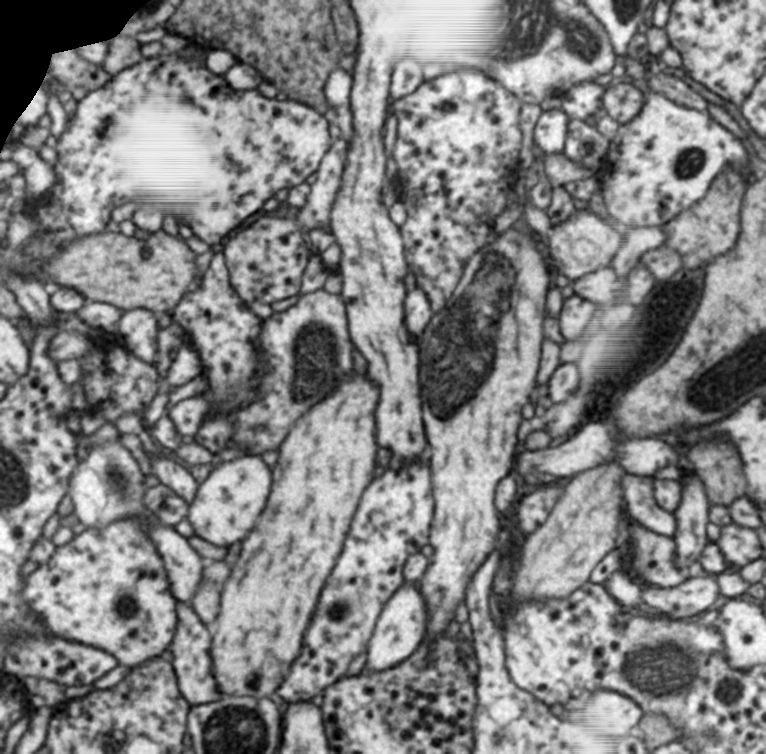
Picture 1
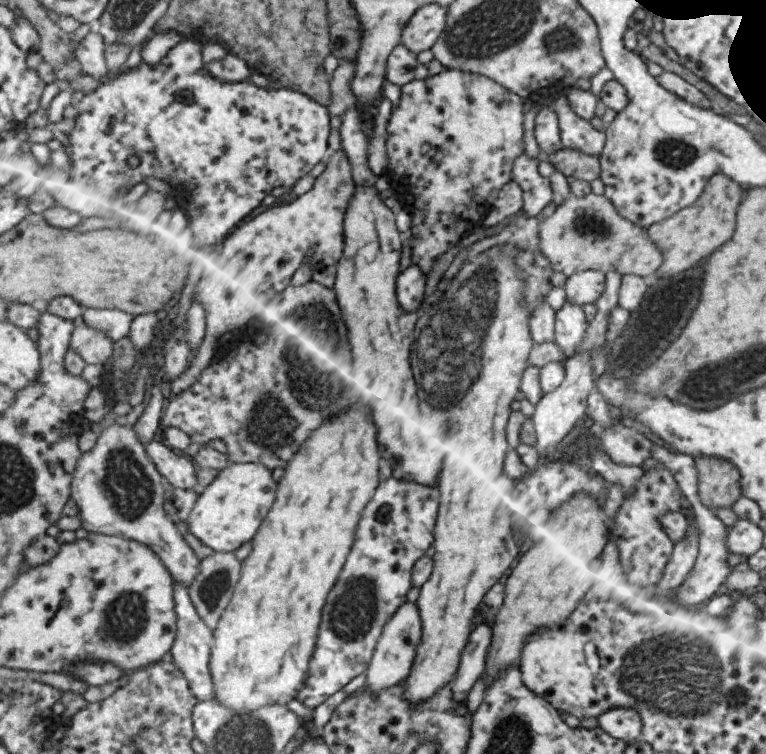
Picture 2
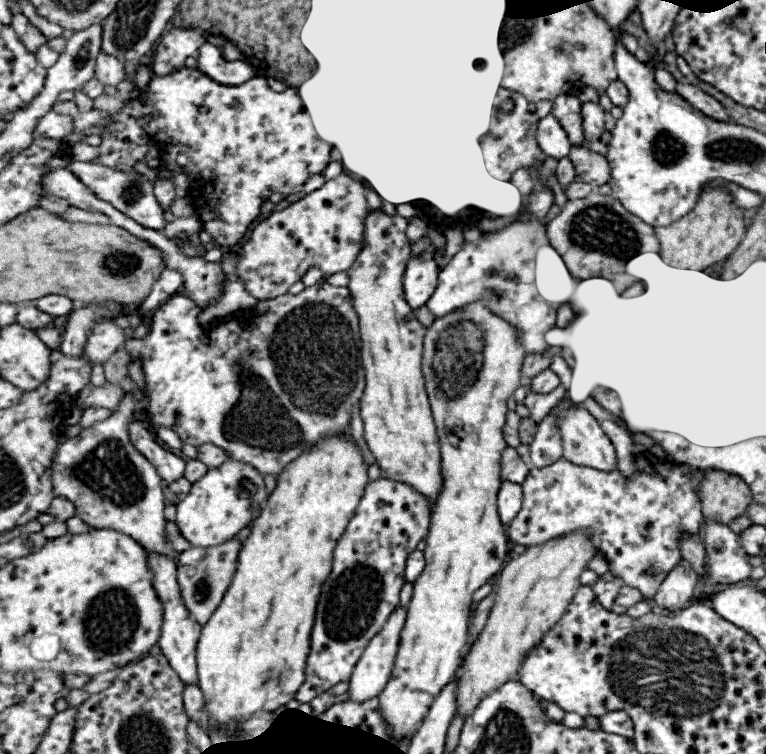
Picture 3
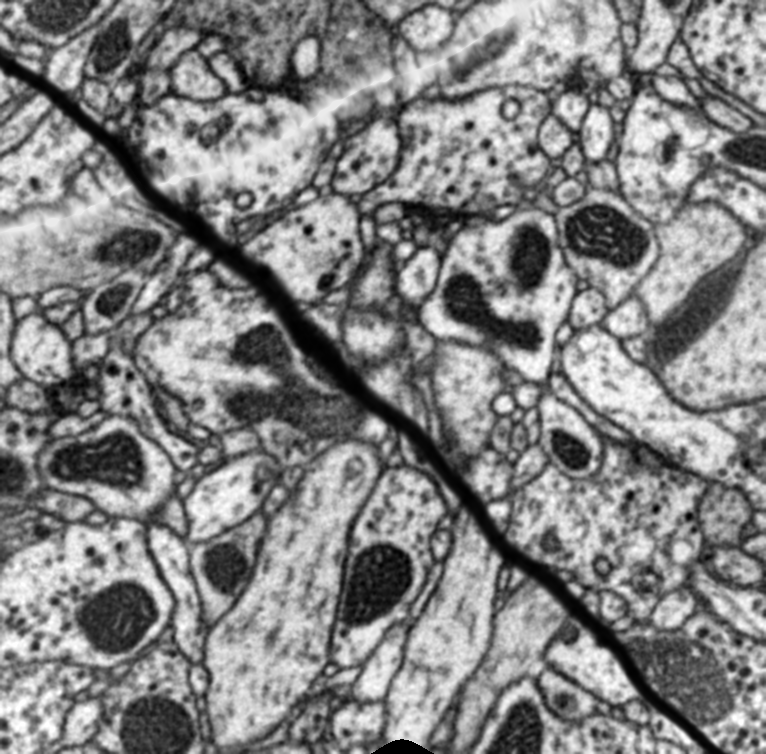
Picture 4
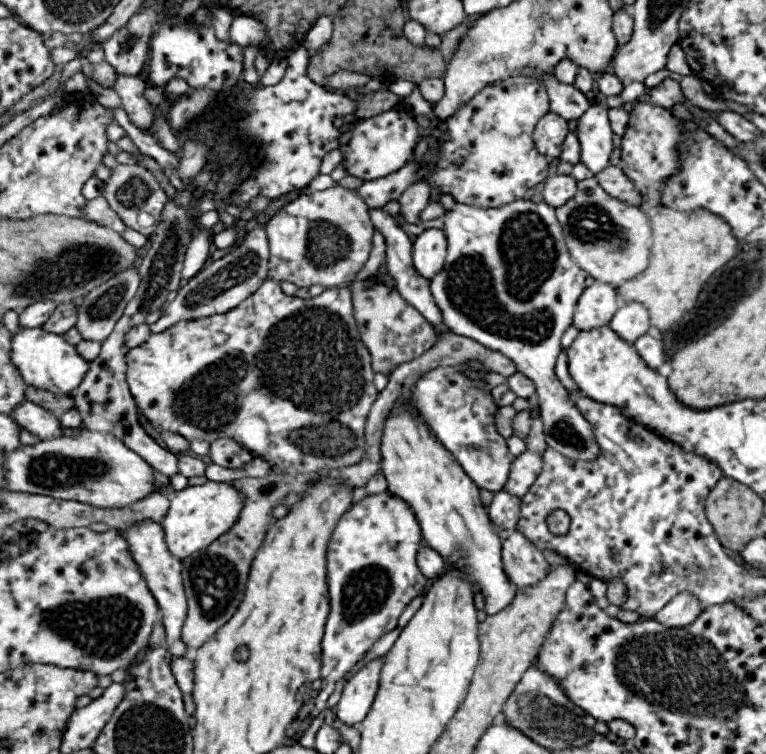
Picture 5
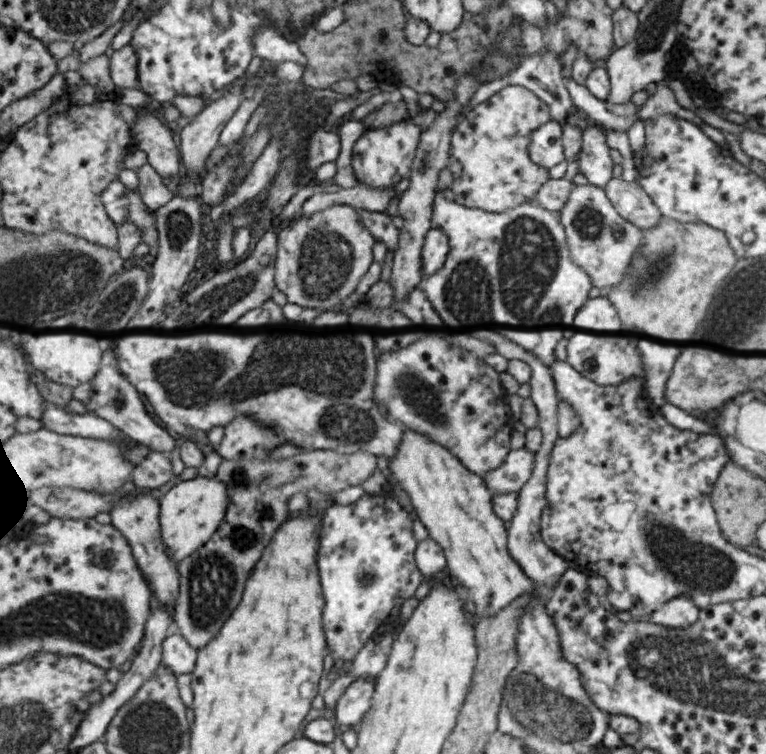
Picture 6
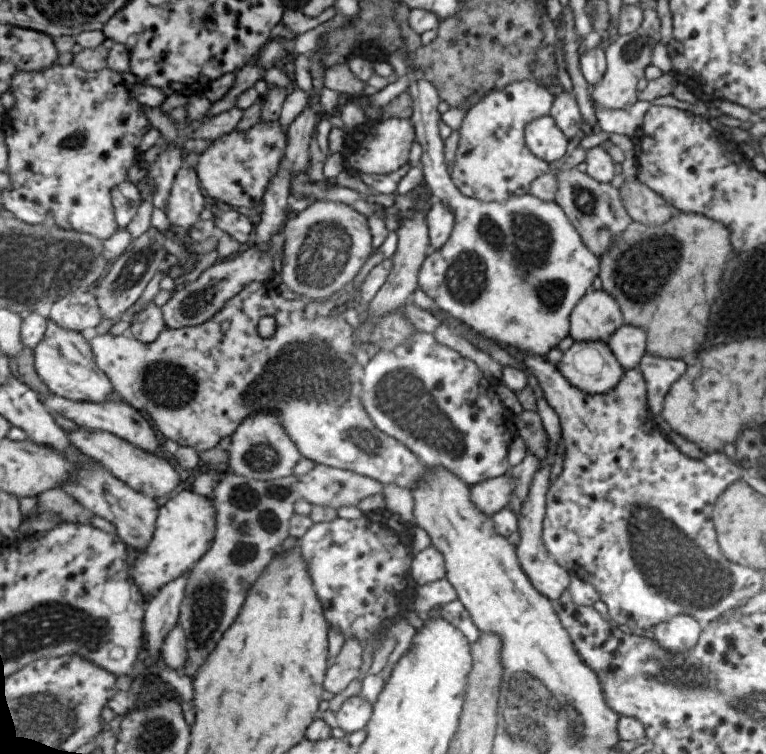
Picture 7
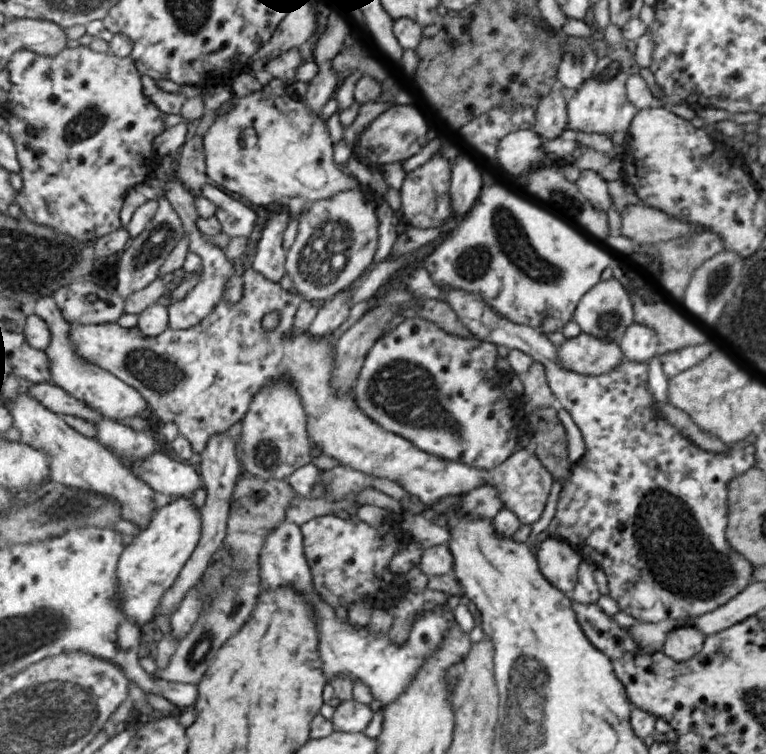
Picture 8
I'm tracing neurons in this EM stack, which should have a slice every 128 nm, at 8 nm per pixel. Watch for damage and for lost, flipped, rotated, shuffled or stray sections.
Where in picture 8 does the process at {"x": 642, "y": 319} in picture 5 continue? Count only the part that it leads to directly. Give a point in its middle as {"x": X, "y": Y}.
{"x": 640, "y": 345}

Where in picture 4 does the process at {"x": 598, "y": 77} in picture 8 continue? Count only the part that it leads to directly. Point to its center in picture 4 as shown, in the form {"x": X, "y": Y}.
{"x": 669, "y": 0}

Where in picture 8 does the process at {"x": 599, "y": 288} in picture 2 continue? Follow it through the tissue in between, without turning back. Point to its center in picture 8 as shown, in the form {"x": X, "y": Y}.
{"x": 607, "y": 312}

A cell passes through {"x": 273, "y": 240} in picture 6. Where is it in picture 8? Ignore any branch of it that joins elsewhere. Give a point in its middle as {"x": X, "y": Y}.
{"x": 202, "y": 301}

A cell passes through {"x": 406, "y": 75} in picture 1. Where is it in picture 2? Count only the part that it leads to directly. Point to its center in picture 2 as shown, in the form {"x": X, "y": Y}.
{"x": 403, "y": 64}

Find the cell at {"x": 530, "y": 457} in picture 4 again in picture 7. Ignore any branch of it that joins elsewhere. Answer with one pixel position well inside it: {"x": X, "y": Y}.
{"x": 491, "y": 497}

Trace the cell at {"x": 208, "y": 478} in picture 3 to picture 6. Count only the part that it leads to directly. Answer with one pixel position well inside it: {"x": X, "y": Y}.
{"x": 192, "y": 513}

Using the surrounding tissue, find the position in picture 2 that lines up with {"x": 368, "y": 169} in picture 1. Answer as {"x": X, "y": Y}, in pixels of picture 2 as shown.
{"x": 362, "y": 165}

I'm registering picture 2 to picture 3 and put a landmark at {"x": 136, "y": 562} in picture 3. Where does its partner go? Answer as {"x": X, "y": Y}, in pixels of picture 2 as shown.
{"x": 142, "y": 566}

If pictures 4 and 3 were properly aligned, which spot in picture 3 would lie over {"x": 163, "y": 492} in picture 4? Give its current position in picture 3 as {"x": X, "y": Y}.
{"x": 151, "y": 501}

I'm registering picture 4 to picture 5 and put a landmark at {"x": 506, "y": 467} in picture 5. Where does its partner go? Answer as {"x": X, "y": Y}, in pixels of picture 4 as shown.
{"x": 498, "y": 479}

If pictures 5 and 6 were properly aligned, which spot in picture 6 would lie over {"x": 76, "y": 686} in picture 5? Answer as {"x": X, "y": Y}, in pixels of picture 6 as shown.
{"x": 77, "y": 680}

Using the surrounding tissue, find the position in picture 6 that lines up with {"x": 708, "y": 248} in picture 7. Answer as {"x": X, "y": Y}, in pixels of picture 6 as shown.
{"x": 707, "y": 257}

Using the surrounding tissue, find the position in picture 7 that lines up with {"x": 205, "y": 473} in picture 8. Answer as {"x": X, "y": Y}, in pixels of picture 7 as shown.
{"x": 203, "y": 476}

